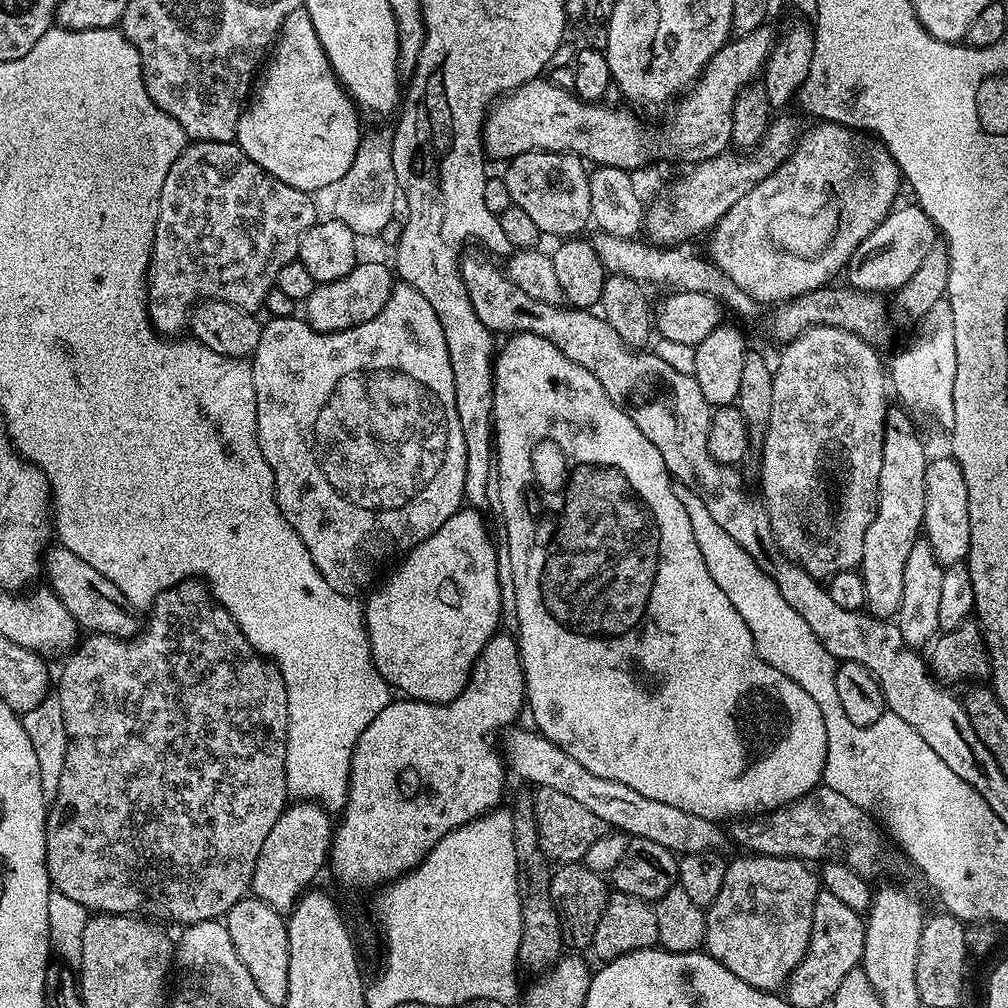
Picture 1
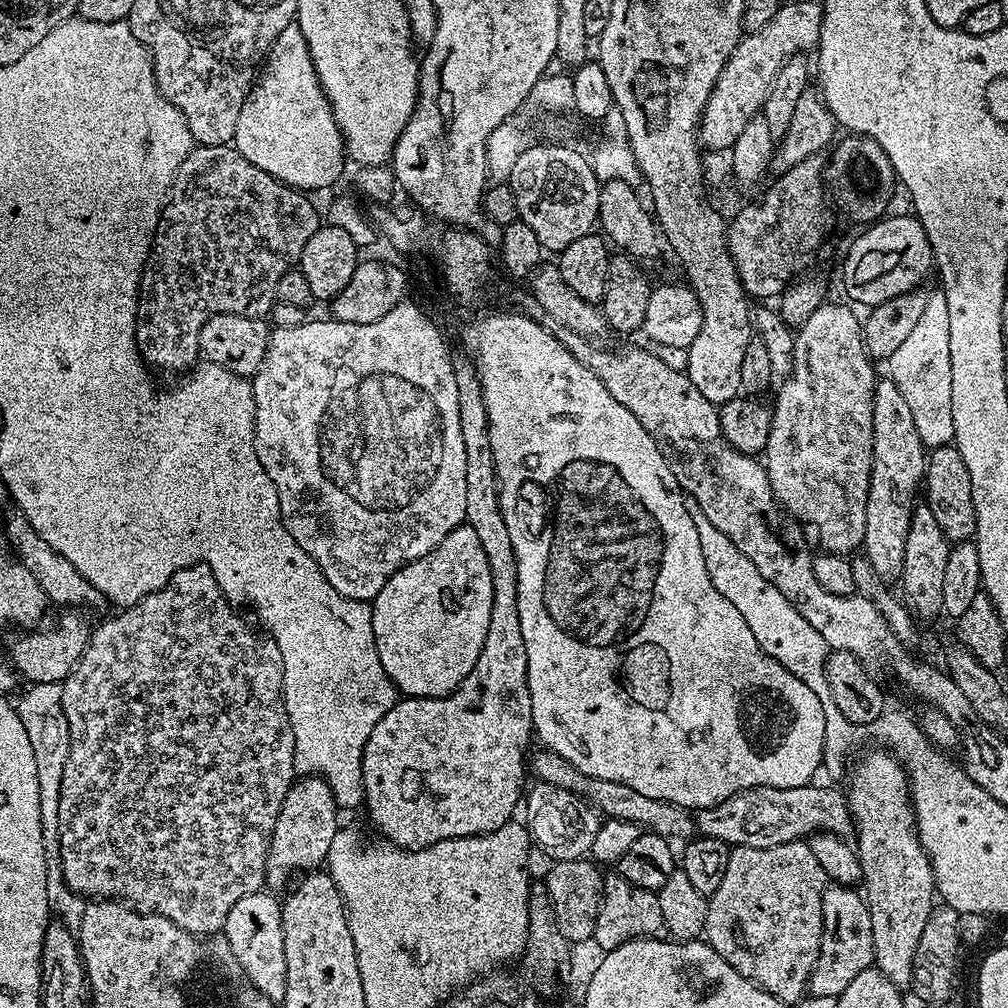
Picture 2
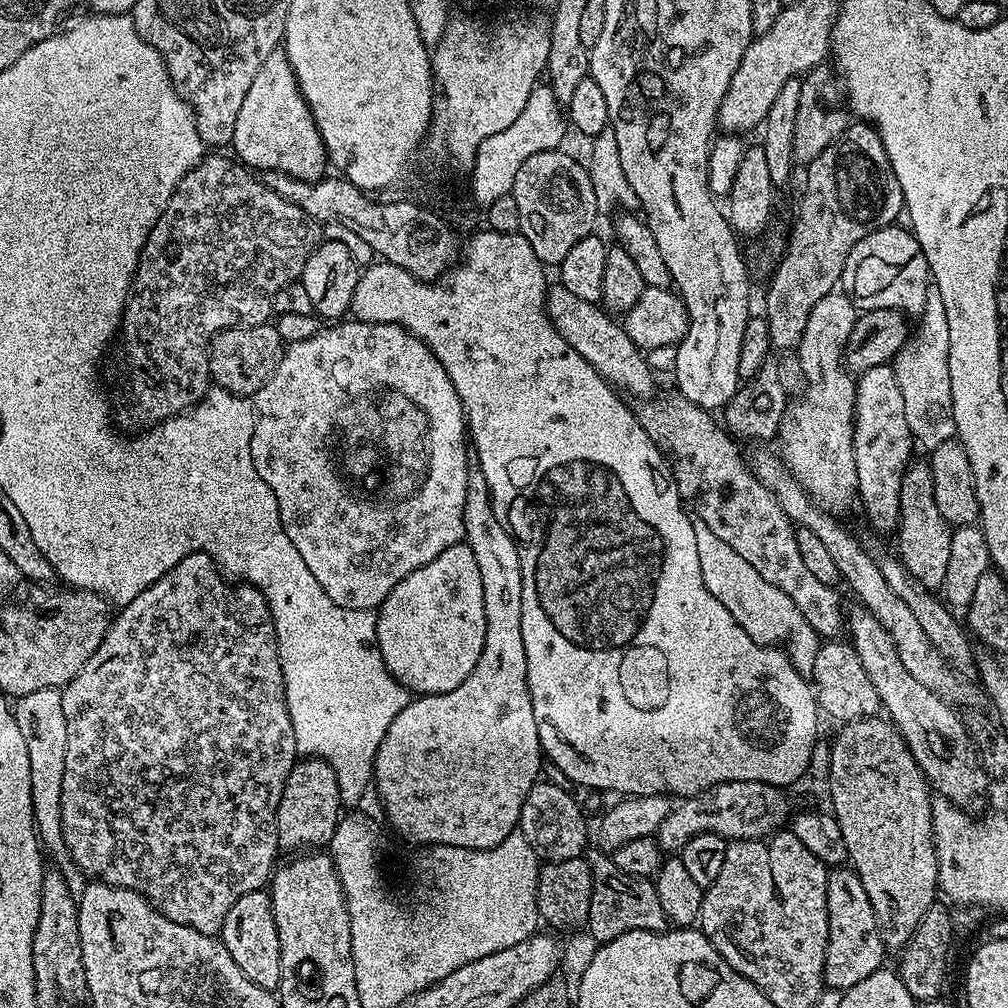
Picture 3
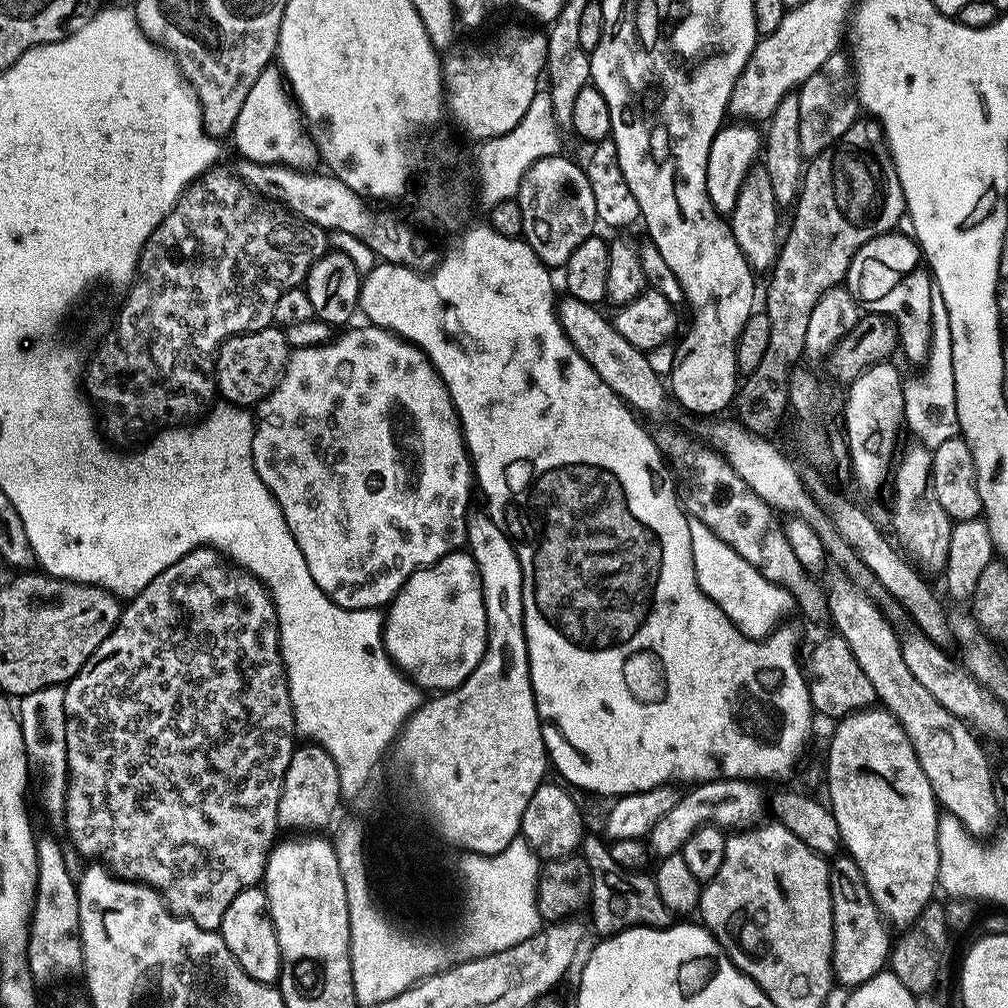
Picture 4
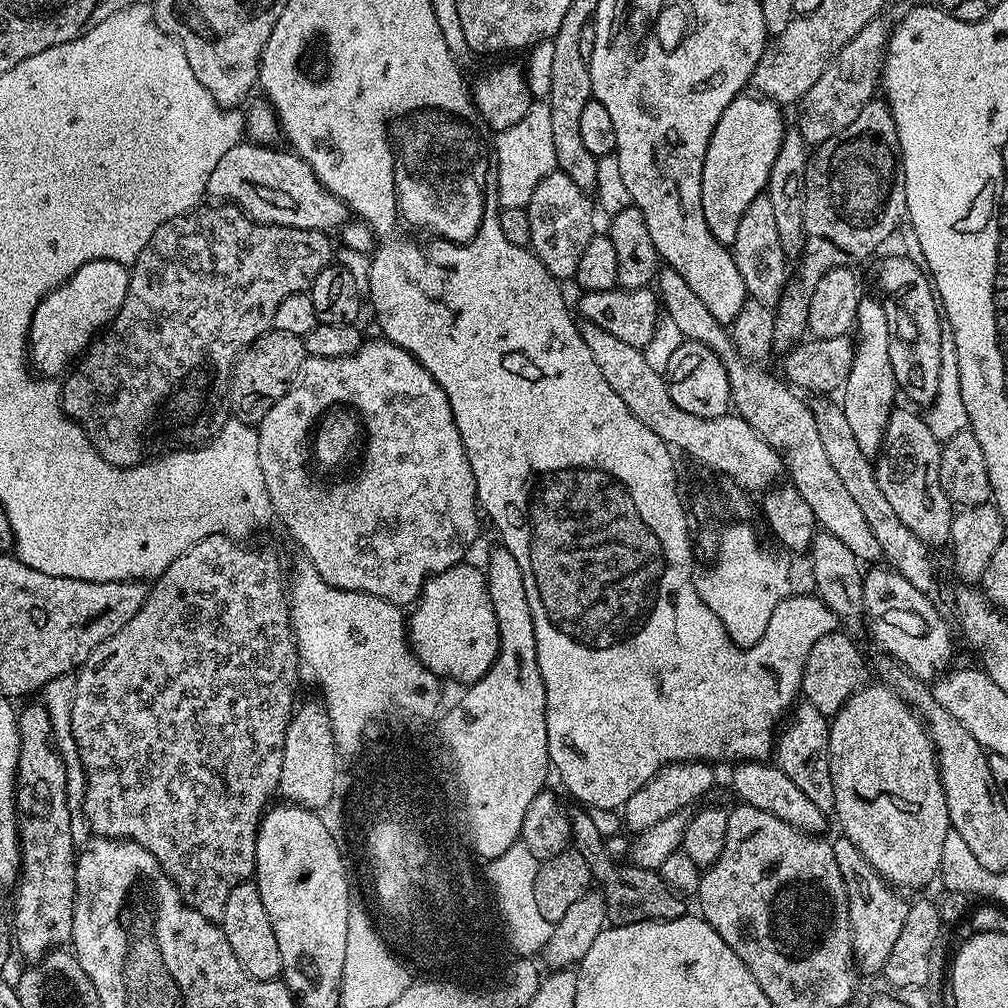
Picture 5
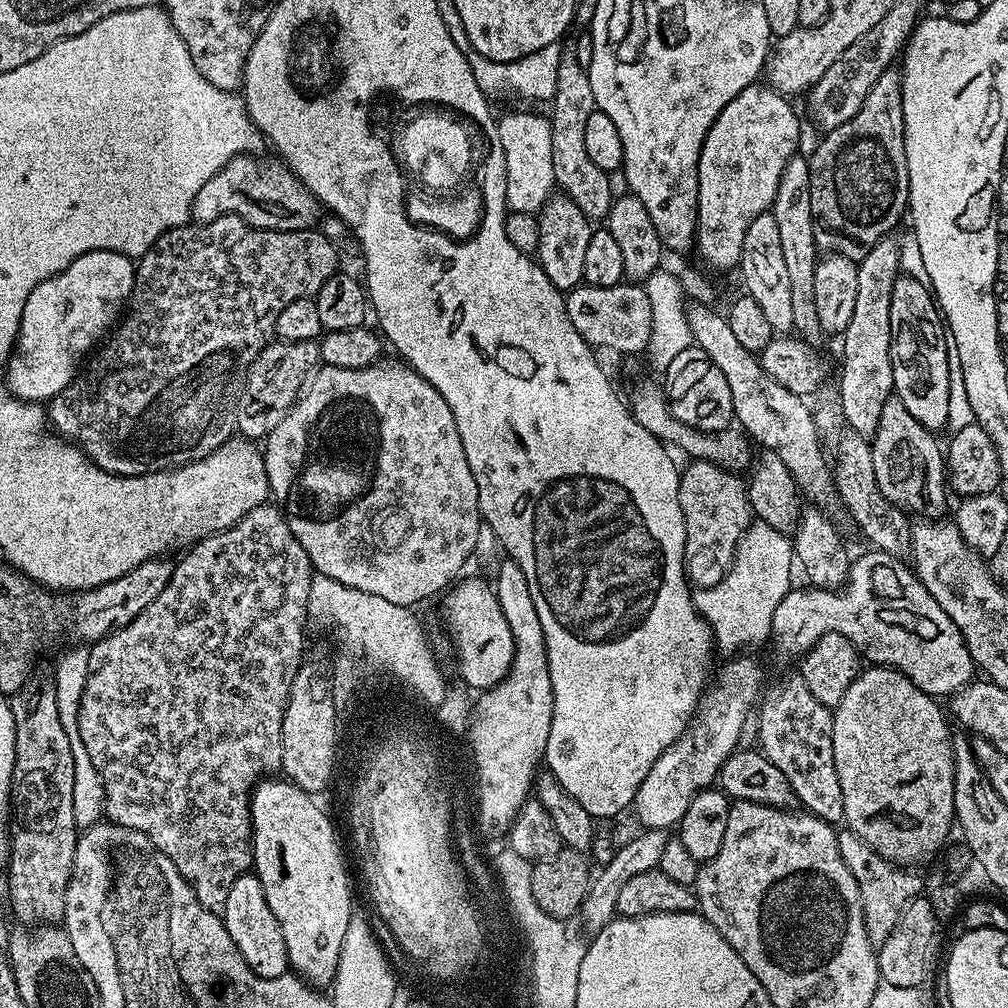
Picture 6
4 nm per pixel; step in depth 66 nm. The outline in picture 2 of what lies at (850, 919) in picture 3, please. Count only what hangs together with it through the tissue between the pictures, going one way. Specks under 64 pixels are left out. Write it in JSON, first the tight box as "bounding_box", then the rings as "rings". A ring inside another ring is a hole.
{"bounding_box":[808,883,874,997],"rings":[[[829,883],[822,894],[822,946],[808,979],[808,996],[838,997],[862,970],[874,964],[874,930],[868,901],[855,887]]]}

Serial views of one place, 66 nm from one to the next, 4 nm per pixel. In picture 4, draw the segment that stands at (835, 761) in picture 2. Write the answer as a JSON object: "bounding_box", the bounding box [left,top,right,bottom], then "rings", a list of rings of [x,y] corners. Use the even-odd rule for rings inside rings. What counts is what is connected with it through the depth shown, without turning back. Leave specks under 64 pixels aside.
{"bounding_box":[688,517,793,640],"rings":[[[688,517],[690,526],[690,542],[694,554],[694,570],[696,581],[702,591],[720,607],[722,614],[734,622],[734,626],[751,640],[762,640],[771,634],[773,628],[788,611],[793,611],[792,595],[781,586],[768,580],[758,569],[729,546],[722,538],[718,538],[698,518]]]}

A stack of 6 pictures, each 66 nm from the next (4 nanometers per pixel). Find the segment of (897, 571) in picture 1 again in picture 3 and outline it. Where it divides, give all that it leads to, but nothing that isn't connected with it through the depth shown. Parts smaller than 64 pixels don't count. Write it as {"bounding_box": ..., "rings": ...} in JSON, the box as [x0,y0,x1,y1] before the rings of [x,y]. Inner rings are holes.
{"bounding_box":[852,363,914,533],"rings":[[[891,363],[859,373],[856,380],[856,424],[852,429],[860,483],[859,503],[864,503],[864,512],[874,531],[895,533],[900,522],[900,483],[913,459],[914,441],[906,422],[906,402],[902,402],[902,390]]]}

